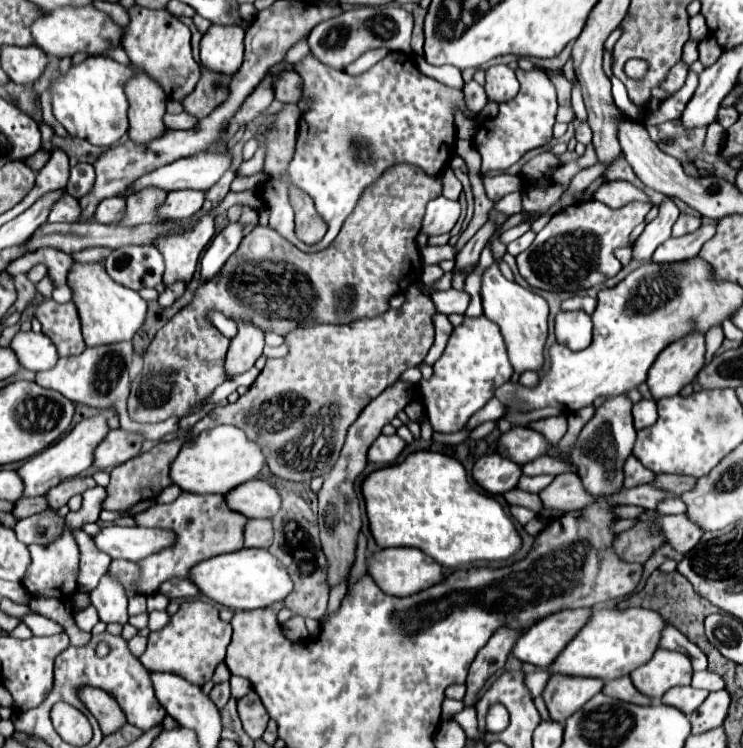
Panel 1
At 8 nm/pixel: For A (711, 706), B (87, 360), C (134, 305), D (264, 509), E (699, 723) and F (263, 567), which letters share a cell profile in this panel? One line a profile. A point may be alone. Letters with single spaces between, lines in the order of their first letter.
A E
B
C
D
F

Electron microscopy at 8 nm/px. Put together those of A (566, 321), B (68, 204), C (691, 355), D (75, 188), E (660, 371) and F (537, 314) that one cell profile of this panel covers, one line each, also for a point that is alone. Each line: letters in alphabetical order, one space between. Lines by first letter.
A
B
C E
D
F

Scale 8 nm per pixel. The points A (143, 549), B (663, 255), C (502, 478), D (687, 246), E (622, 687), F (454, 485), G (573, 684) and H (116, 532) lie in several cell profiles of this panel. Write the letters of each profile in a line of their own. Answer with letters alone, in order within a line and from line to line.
A H
B D
C
E
F
G

